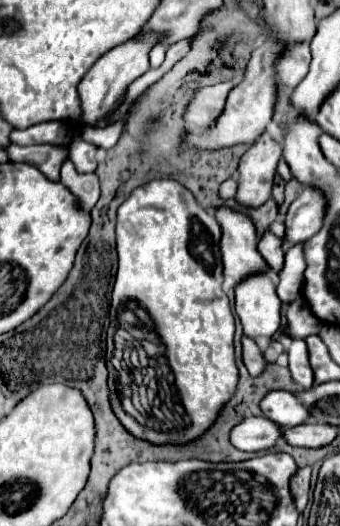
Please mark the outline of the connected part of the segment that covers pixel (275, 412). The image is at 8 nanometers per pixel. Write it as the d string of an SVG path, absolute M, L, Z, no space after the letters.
M270 391L270 395L262 399L262 411L282 429L302 425L312 417L310 411L302 405L302 401L290 391Z

